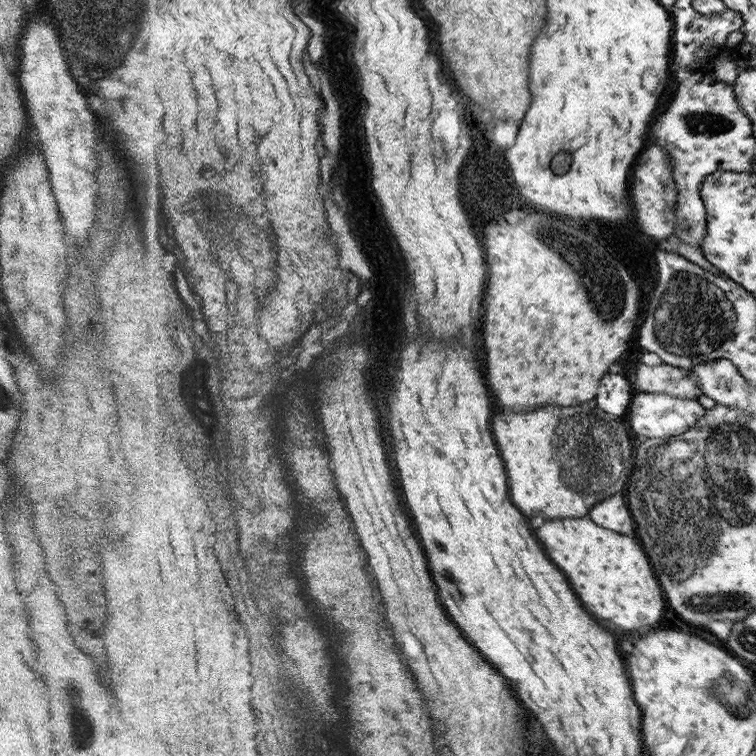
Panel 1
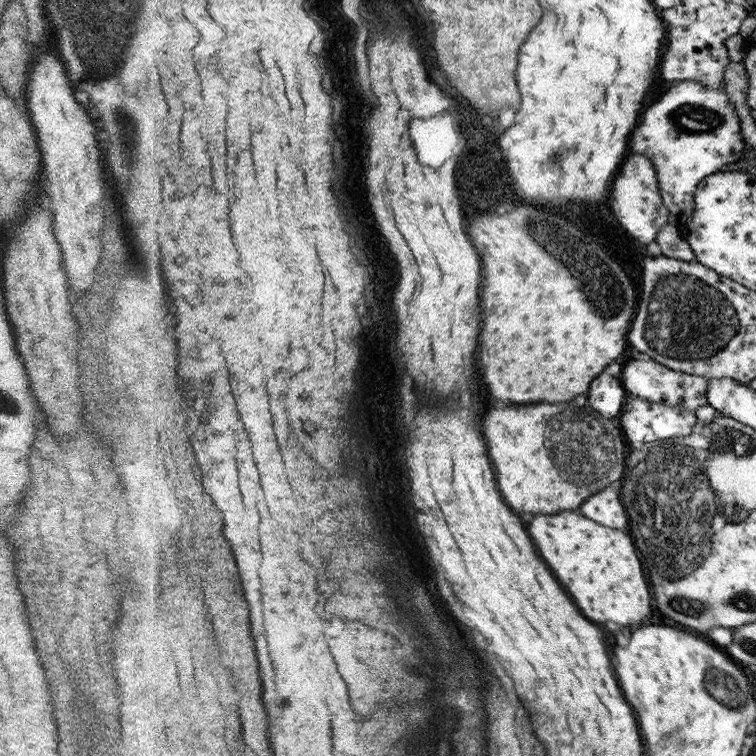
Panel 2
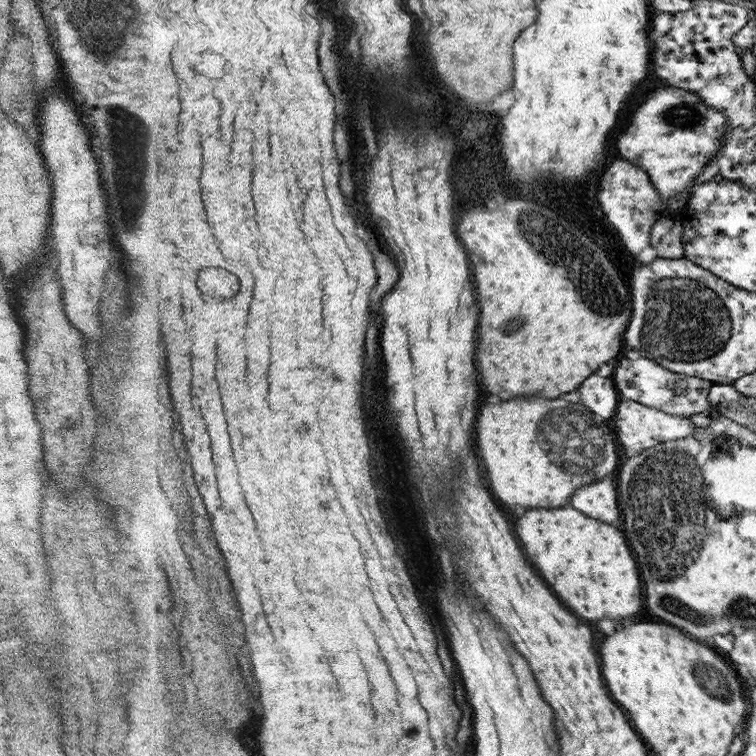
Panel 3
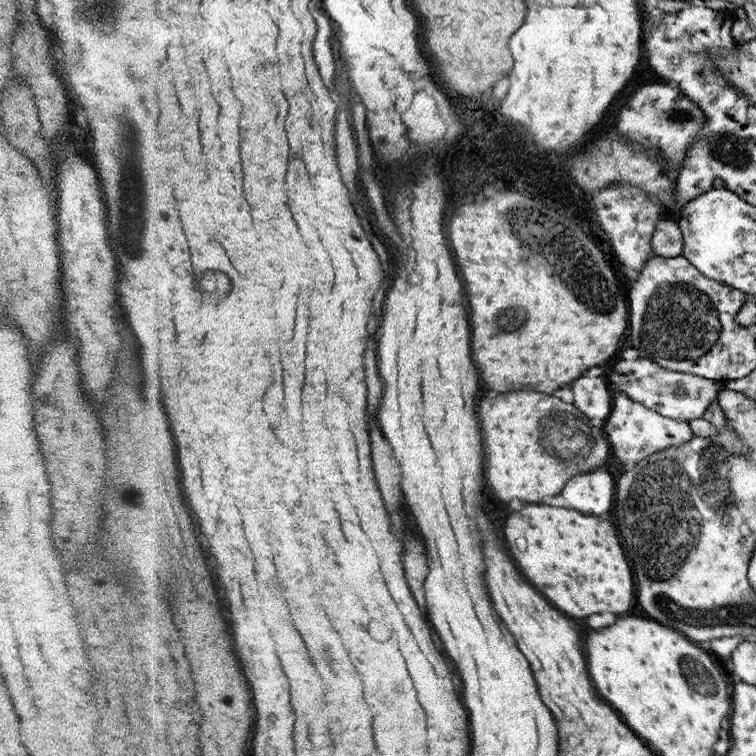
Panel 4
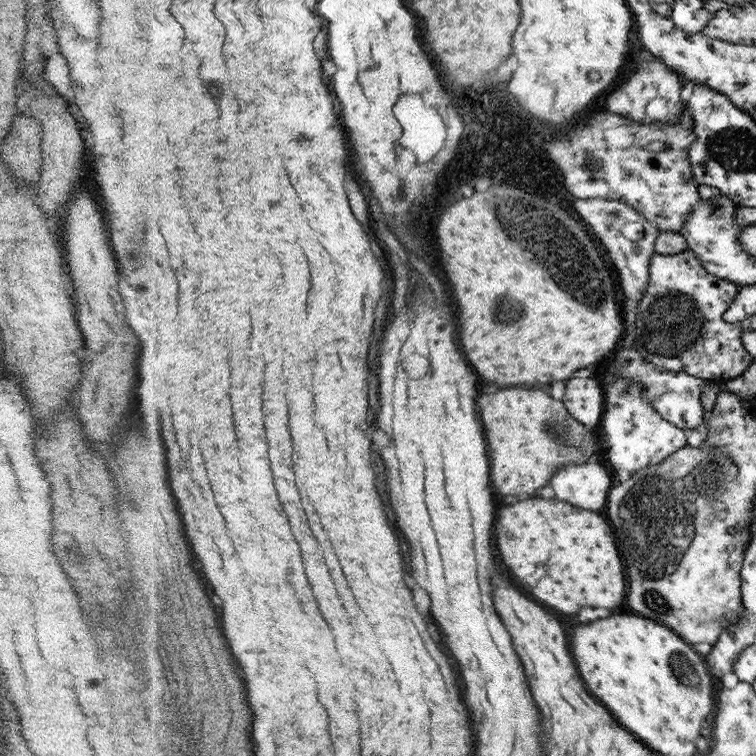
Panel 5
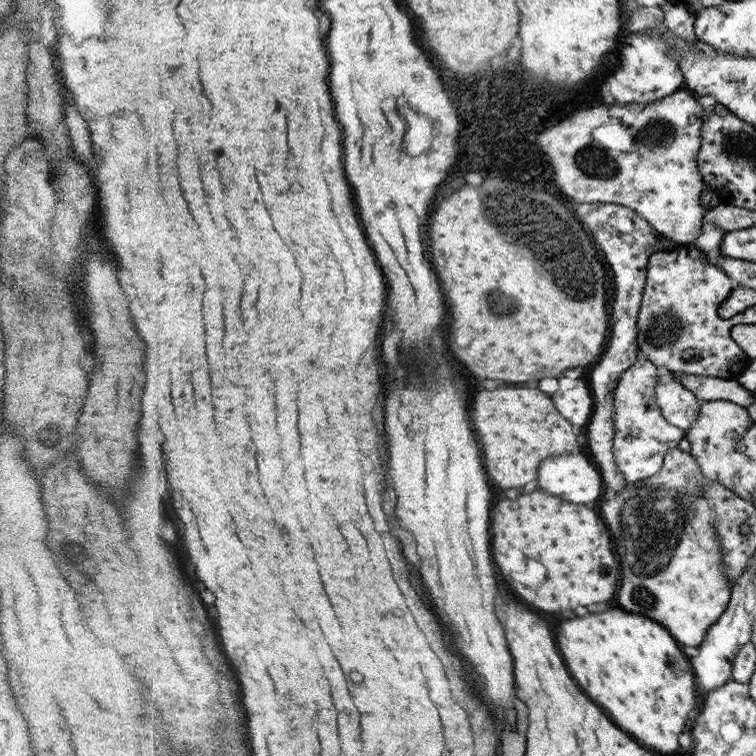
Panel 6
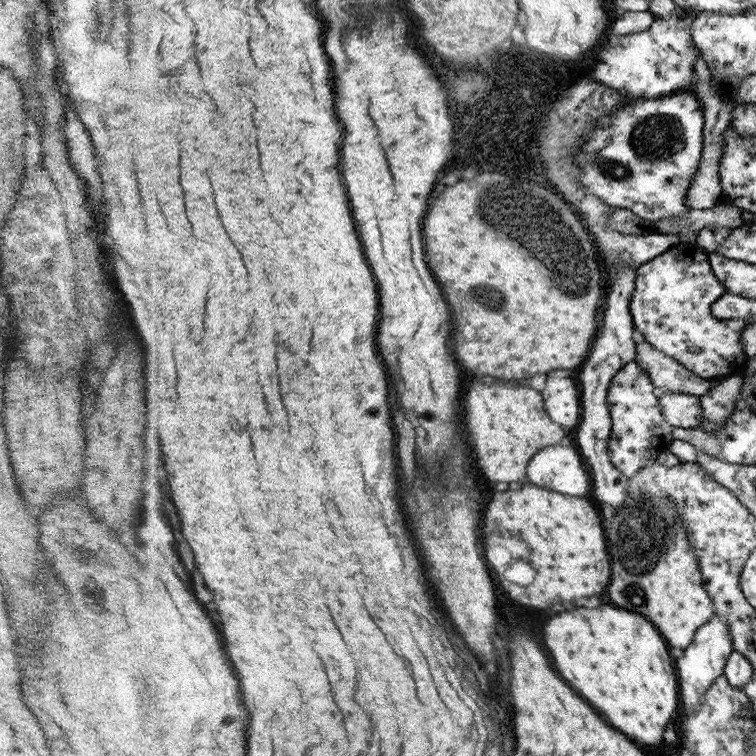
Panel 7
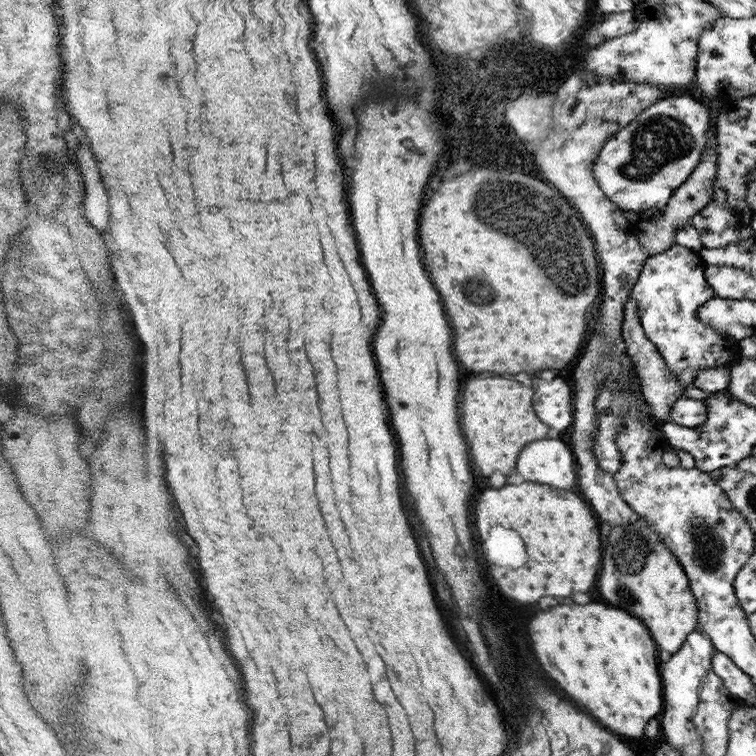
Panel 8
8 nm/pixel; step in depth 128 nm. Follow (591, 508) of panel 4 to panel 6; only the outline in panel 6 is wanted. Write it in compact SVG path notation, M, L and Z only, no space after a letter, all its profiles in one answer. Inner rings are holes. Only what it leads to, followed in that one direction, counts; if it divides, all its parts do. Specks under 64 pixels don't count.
M564 453L544 459L540 488L574 504L592 504L602 494L602 476L582 453Z

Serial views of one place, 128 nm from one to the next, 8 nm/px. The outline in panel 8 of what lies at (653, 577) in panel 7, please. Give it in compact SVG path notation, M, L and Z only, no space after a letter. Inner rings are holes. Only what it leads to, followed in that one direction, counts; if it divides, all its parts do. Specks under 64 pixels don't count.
M635 516L626 526L614 526L604 546L604 568L600 570L600 596L610 604L632 612L648 624L660 662L682 648L688 634L697 630L699 612L683 565L672 556L667 544L647 526L645 518Z

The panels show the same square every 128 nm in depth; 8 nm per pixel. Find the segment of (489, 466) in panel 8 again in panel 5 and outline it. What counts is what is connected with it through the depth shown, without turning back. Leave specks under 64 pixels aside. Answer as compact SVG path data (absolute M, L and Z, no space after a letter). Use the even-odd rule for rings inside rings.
M500 390L496 394L484 394L478 400L480 420L484 420L484 432L487 433L488 452L491 452L491 479L498 492L502 494L528 494L534 496L538 488L550 484L551 476L566 463L596 462L600 452L606 452L605 445L600 448L598 427L582 424L566 412L562 402L552 400L546 392L540 390Z

